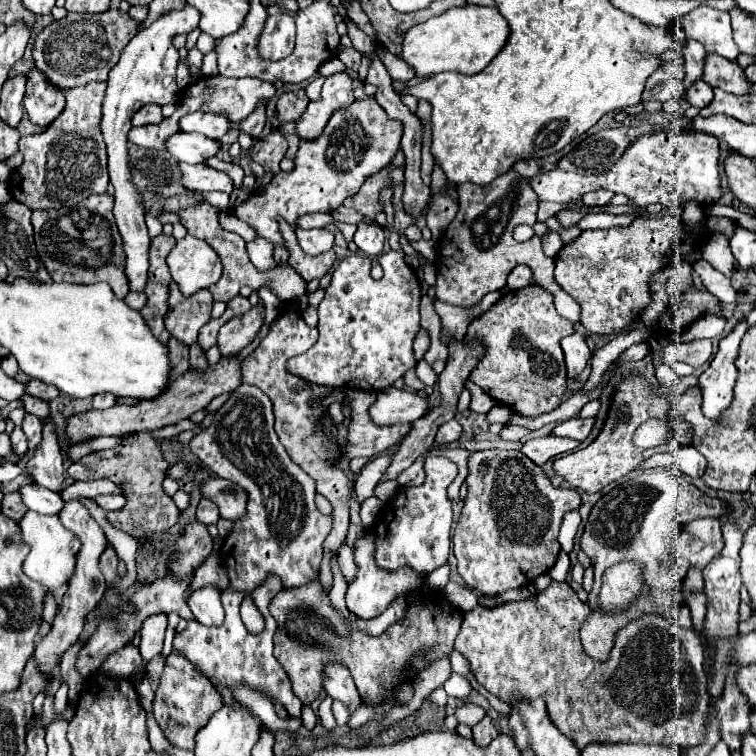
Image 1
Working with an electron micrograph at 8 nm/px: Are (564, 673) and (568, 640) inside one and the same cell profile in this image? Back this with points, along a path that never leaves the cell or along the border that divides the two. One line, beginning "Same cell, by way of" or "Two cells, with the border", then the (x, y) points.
Same cell, by way of (567, 657)

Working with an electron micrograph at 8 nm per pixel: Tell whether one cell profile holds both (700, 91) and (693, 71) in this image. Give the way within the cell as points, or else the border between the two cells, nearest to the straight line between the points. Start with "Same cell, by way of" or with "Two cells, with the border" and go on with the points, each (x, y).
Two cells, with the border (685, 92), (689, 91), (689, 88), (691, 88), (691, 86), (693, 86), (695, 82), (698, 82), (700, 81), (700, 79), (702, 79)

